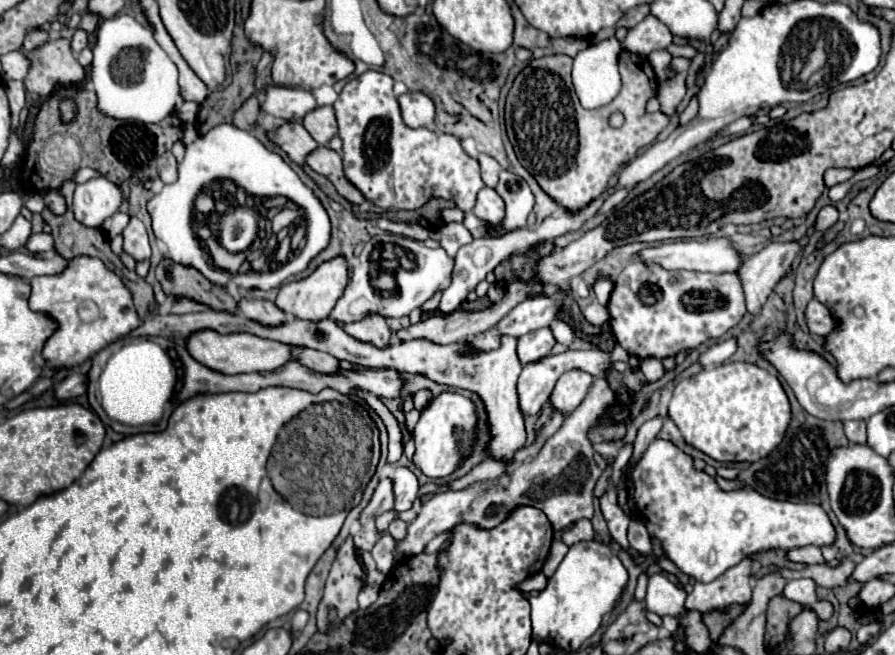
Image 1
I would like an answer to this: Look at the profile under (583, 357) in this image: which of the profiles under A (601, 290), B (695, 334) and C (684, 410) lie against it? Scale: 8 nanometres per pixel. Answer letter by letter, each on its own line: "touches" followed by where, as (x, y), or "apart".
A: apart
B: touches (623, 349)
C: apart

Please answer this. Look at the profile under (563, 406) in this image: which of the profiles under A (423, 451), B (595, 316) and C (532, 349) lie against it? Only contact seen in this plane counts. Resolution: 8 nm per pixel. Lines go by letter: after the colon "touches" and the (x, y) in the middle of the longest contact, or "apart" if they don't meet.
A: apart
B: apart
C: apart

